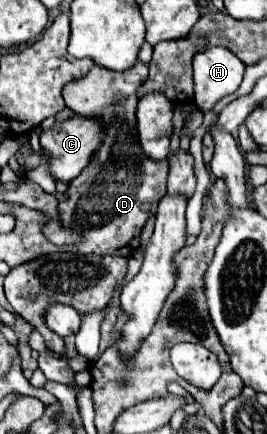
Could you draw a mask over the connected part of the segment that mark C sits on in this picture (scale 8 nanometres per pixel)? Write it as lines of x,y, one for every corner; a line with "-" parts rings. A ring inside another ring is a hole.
74,116
68,122
56,122
52,128
48,128
46,132
40,134
40,148
44,154
48,154
50,158
44,160
40,154
32,154
26,158
24,162
24,172
32,172
36,170
40,164
48,164
48,172
56,182
70,182
74,180
90,162
92,152
100,146
102,142
102,126
100,122
92,120
92,118
82,118
82,116

